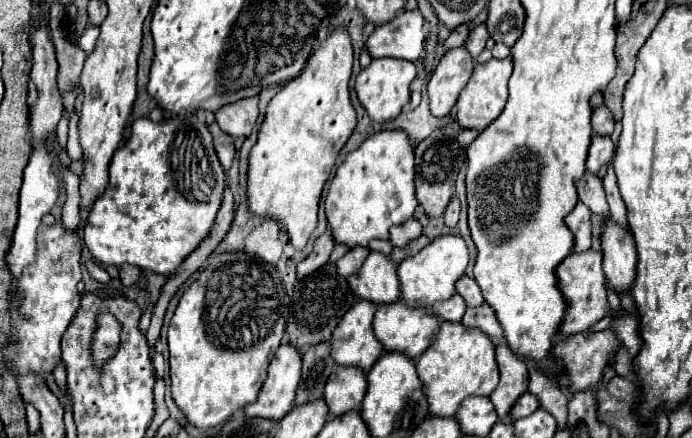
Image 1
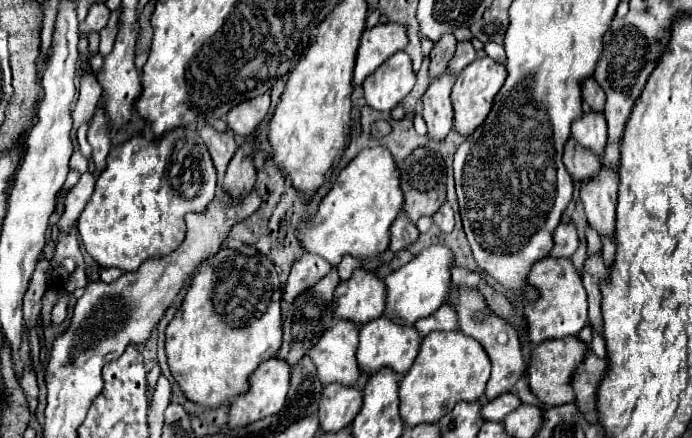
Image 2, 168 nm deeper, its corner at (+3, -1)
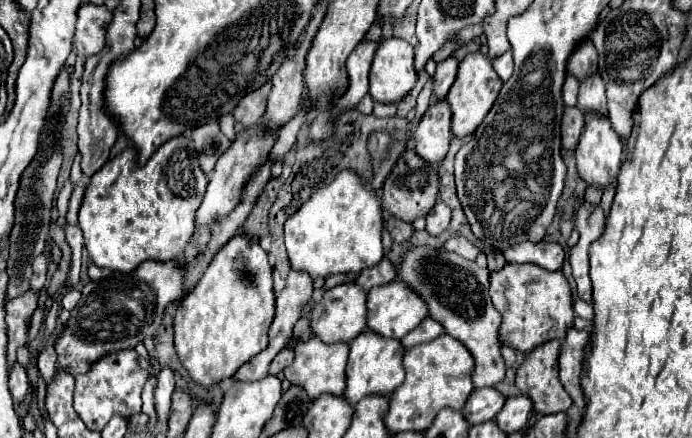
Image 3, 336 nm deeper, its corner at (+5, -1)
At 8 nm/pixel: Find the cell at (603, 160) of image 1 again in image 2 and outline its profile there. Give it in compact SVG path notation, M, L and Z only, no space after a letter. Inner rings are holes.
M588 110L582 112L580 118L572 122L572 138L582 144L584 148L590 148L596 156L602 156L606 146L606 120L602 112Z

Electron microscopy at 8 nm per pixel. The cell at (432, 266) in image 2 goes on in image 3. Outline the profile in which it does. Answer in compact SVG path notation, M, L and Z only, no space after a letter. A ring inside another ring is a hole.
M400 278L388 284L382 284L382 286L374 286L368 292L368 328L378 332L380 336L402 340L426 316L428 316L426 302L420 298L420 294L410 284L406 284Z

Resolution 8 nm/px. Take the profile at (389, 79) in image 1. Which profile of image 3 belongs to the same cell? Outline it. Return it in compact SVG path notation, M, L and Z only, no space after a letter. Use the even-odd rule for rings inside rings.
M386 38L370 70L370 96L382 104L398 102L414 84L414 48L404 40Z

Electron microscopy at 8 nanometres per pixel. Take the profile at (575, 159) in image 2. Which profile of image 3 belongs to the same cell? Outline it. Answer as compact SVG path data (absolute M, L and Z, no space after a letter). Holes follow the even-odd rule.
M566 108L564 120L562 120L562 146L564 146L564 150L574 152L582 132L584 132L584 114L574 108Z

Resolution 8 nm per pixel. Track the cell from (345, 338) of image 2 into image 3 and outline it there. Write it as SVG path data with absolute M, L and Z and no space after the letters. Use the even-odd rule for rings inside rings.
M312 336L308 342L300 342L296 344L296 358L294 362L284 370L284 376L292 382L292 384L300 384L310 398L318 398L320 394L336 394L342 396L344 388L346 388L346 360L348 360L348 342L334 342L334 344L326 344L320 338Z

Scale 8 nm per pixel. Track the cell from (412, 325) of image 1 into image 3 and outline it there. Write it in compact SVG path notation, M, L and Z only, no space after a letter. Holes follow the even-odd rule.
M364 330L350 342L350 356L346 366L348 386L344 392L344 398L350 404L356 404L360 398L368 394L390 394L394 388L398 388L404 382L404 346L400 340L394 338L382 338L380 334L374 334L374 330Z

